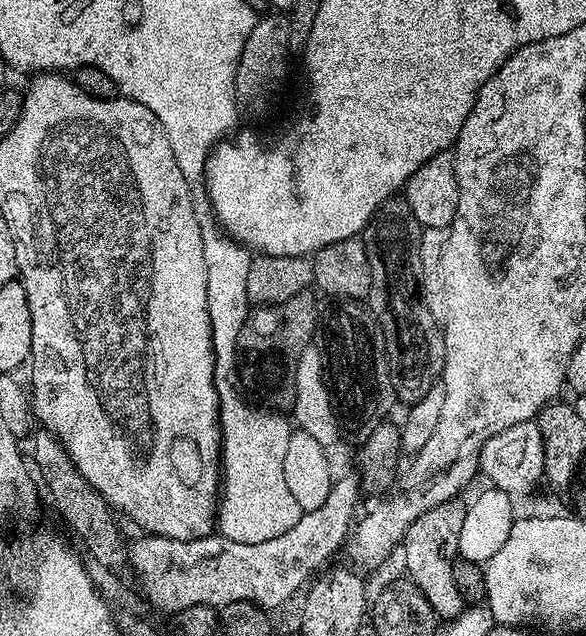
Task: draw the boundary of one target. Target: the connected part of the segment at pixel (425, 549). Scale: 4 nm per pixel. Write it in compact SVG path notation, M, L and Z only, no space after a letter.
M452 498L443 504L435 504L435 508L427 508L411 528L405 530L405 570L409 581L417 585L427 596L431 608L438 619L452 620L461 615L466 609L467 602L461 599L461 592L457 586L457 574L453 570L453 558L458 557L457 532L465 520L468 507L462 499Z

